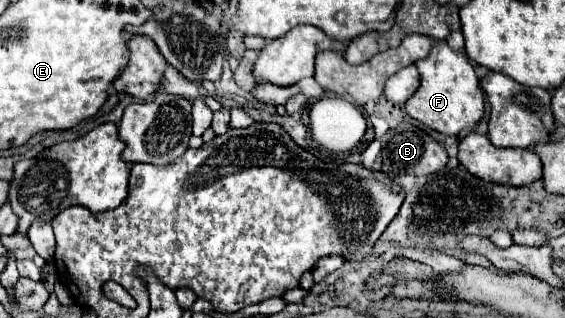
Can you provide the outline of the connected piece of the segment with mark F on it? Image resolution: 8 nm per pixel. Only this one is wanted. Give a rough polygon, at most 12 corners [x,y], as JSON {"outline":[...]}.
{"outline":[[436,41],[406,113],[458,135],[484,115],[468,57]]}

